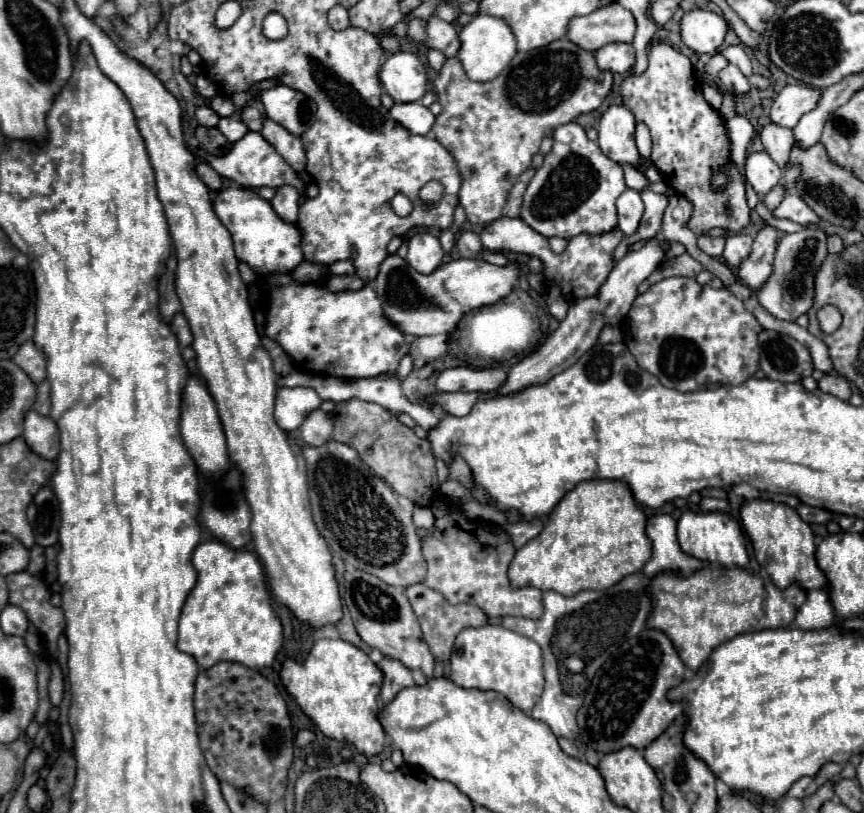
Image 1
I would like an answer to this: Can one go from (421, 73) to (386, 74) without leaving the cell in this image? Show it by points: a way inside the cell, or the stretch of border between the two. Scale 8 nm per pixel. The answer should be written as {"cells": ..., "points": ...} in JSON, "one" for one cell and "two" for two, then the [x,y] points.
{"cells":"one","points":[[392,75]]}

